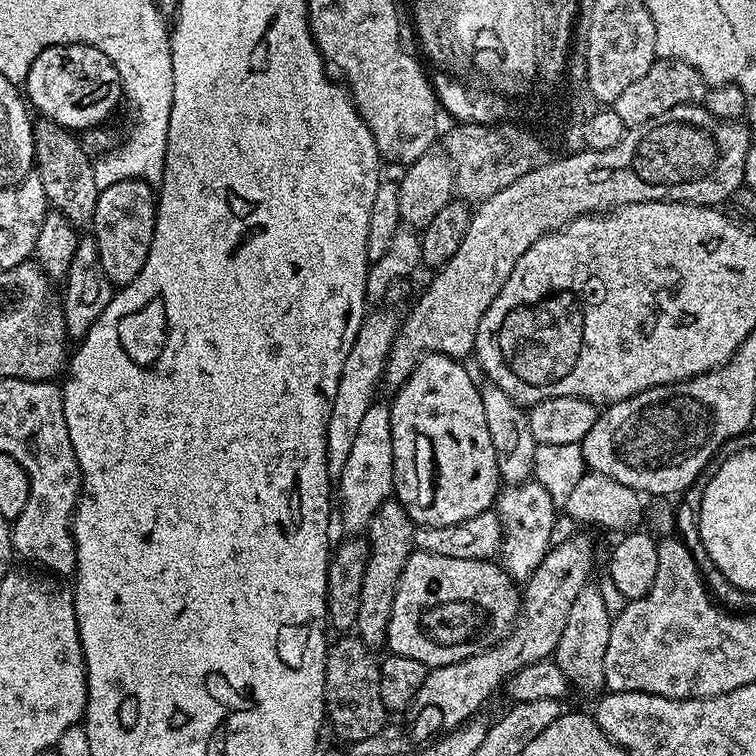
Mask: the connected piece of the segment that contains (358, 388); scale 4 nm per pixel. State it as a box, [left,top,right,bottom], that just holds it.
[326,312,398,477]

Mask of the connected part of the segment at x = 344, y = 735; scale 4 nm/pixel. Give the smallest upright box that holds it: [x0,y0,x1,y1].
[324,634,390,745]

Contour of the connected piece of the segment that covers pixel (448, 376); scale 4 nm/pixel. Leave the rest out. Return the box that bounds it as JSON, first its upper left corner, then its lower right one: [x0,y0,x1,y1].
[392,352,502,526]

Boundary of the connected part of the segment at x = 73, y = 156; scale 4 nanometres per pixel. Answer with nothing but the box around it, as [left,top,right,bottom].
[32,119,100,226]

